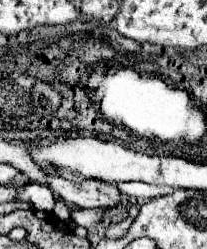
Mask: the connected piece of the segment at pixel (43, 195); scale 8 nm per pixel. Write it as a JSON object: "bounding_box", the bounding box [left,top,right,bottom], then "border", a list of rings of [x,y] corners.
{"bounding_box":[19,184,55,212],"border":[[[41,184],[25,186],[23,194],[19,194],[19,200],[31,200],[35,204],[35,210],[43,210],[43,212],[51,212],[55,206],[53,192]]]}

